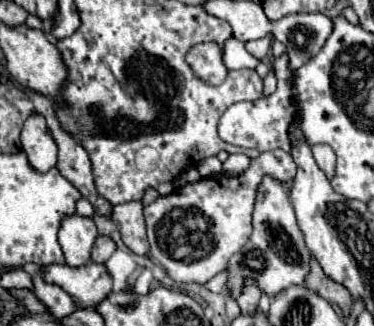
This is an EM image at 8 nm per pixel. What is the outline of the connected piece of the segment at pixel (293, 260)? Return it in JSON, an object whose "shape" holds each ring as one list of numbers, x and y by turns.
{"shape":[[265,178,257,190,255,212,253,212,253,234,249,242,229,260,227,264,227,294,237,300,245,288,245,280,253,278,257,288,275,298,289,286,305,286,305,278,311,270,311,252,305,246,303,232,297,226,293,206,287,190,273,178]]}

